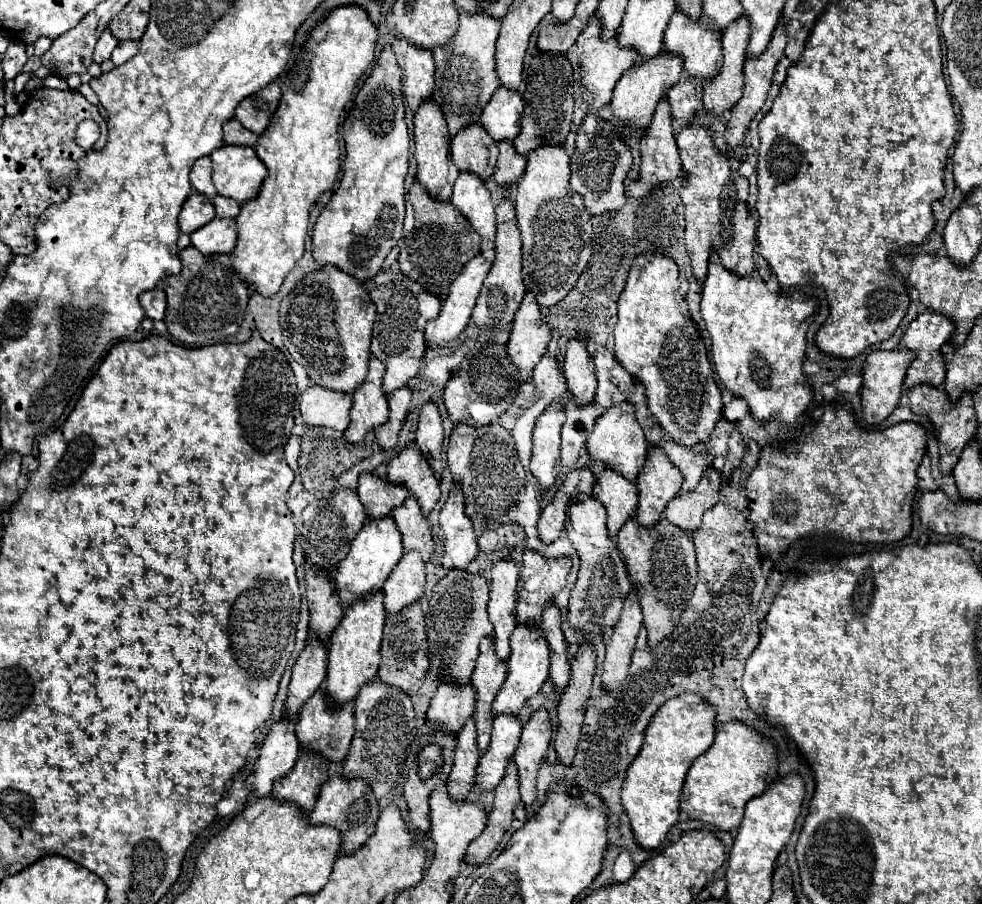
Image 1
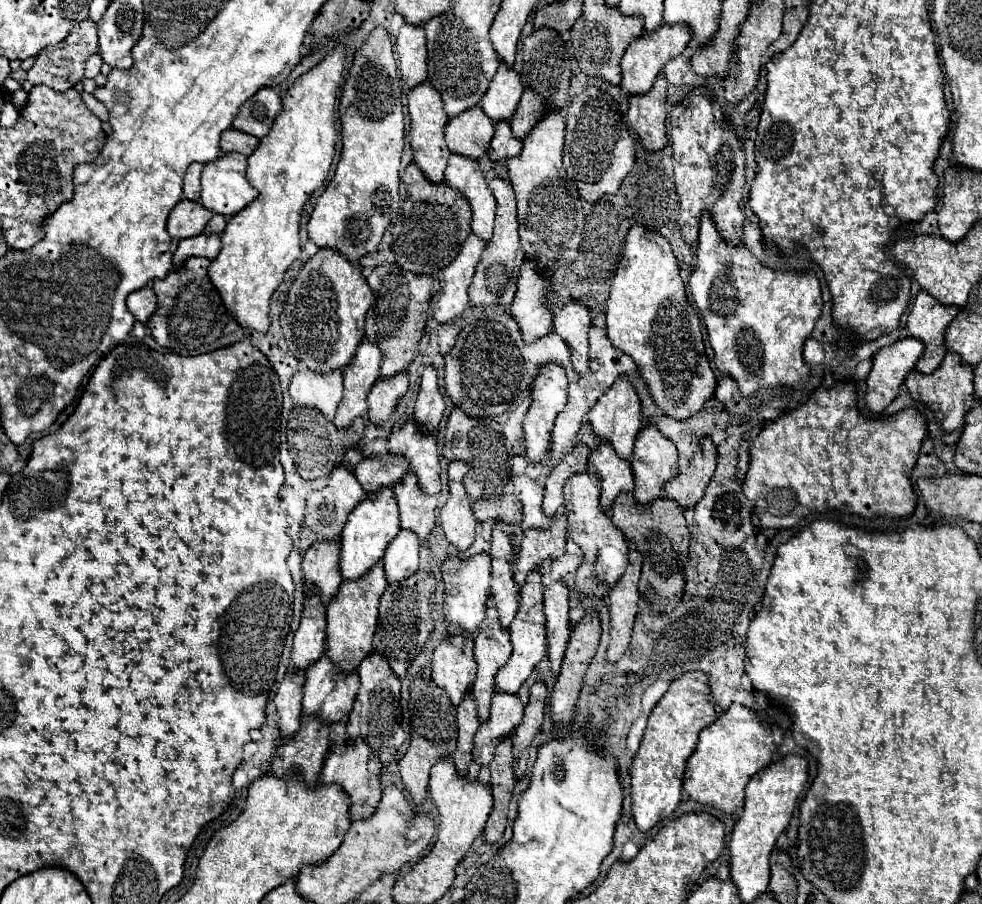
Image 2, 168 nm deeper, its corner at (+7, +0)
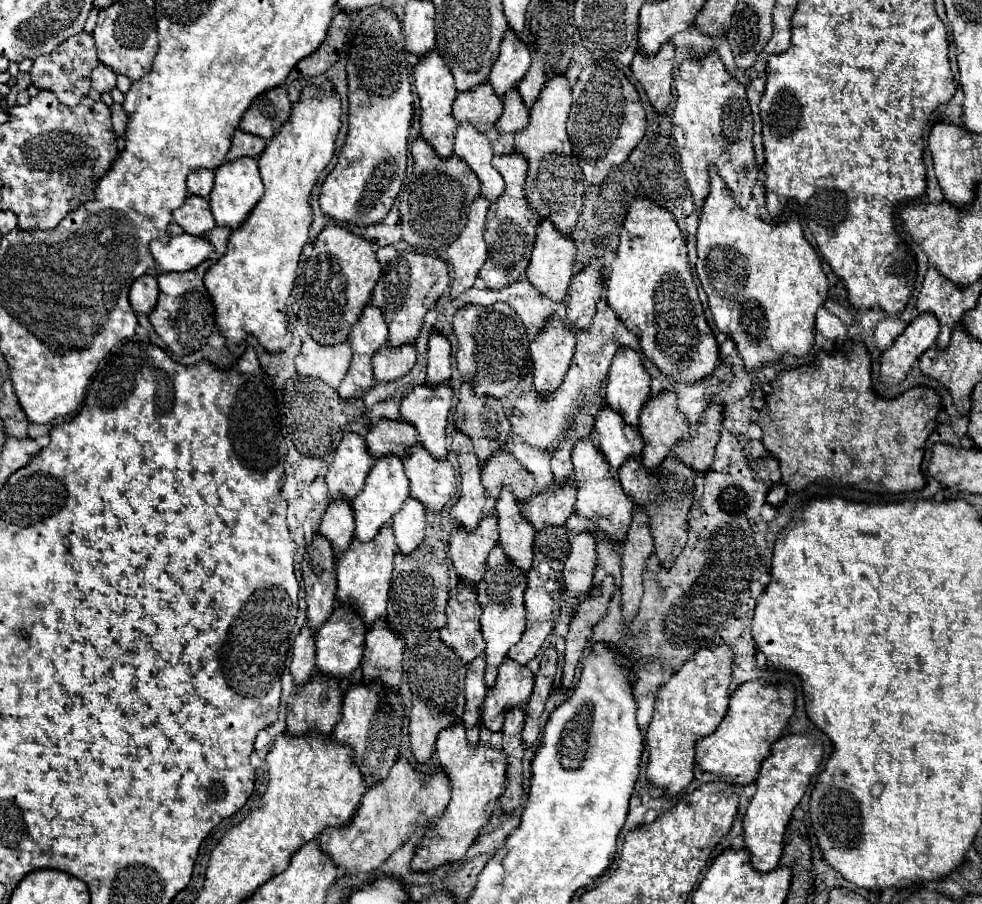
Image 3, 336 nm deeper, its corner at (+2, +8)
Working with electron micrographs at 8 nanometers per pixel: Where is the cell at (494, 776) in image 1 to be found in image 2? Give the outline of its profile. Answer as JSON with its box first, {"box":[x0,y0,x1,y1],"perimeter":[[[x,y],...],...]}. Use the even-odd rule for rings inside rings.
{"box":[473,692,523,764],"perimeter":[[[495,692],[491,700],[491,716],[485,724],[479,726],[475,734],[473,758],[479,764],[489,764],[493,760],[493,752],[497,744],[509,736],[523,720],[523,704],[519,696],[503,696],[503,692]]]}

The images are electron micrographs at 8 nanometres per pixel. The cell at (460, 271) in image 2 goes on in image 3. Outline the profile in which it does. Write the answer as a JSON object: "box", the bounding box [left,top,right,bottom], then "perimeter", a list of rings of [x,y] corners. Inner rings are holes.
{"box":[446,196,490,300],"perimeter":[[[482,196],[476,198],[476,202],[470,208],[470,216],[464,232],[446,250],[446,260],[454,270],[454,278],[450,284],[452,300],[474,286],[474,280],[478,278],[478,272],[488,256],[486,242],[484,242],[488,206],[490,206],[488,200],[484,200]]]}

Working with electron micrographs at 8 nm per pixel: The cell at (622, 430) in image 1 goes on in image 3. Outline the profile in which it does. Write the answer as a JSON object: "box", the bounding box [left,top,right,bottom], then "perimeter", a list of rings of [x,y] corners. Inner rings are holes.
{"box":[606,348,650,428],"perimeter":[[[622,348],[616,352],[606,386],[606,406],[618,412],[632,428],[638,426],[638,416],[650,398],[650,376],[644,370],[634,350]]]}

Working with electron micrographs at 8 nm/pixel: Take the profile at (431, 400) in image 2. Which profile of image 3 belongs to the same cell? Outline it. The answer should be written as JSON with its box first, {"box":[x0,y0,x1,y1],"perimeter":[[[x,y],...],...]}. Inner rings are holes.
{"box":[428,334,450,386],"perimeter":[[[432,334],[428,340],[428,386],[444,384],[450,380],[450,342],[442,334]]]}

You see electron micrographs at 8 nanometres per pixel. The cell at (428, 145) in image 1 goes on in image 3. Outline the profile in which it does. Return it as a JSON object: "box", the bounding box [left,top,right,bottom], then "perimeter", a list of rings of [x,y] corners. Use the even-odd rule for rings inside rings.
{"box":[414,52,456,158],"perimeter":[[[430,52],[420,60],[420,64],[414,66],[414,88],[420,98],[420,136],[432,144],[434,152],[440,158],[450,158],[454,148],[454,134],[456,134],[456,120],[452,118],[452,102],[456,98],[456,88],[452,80],[452,72],[448,72],[448,66],[440,60],[438,52]]]}

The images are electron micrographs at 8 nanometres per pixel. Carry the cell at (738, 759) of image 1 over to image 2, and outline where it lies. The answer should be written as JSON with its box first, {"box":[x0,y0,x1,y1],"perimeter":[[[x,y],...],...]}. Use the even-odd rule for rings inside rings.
{"box":[683,704,783,814],"perimeter":[[[733,704],[723,712],[713,726],[707,726],[699,734],[695,752],[687,760],[683,788],[691,800],[713,806],[725,814],[735,814],[737,808],[745,802],[745,786],[761,768],[767,768],[773,762],[777,744],[781,744],[783,730],[769,726],[759,712]]]}

